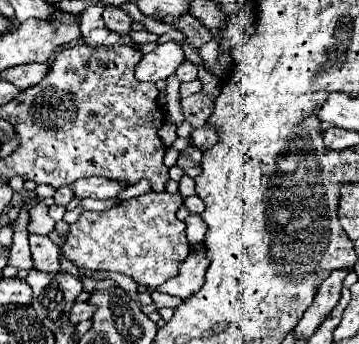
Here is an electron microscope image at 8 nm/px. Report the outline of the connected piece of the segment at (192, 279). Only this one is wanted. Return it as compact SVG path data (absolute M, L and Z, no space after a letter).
M193 245L193 251L181 263L177 277L173 277L165 285L161 285L159 291L177 295L181 299L191 297L193 293L197 293L201 289L207 267L209 267L209 259L207 259L205 245Z

